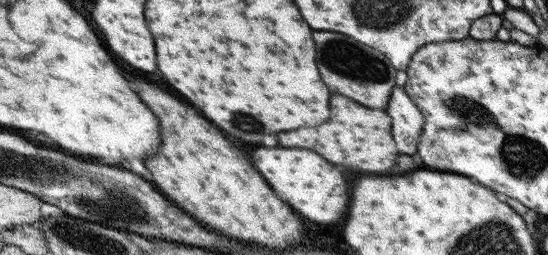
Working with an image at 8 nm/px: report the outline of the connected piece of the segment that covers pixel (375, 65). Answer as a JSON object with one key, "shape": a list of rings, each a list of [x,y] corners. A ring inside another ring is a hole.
{"shape":[[[313,31],[313,41],[317,71],[329,91],[345,95],[369,109],[385,109],[389,91],[395,85],[393,79],[397,72],[387,57],[341,33]]]}

